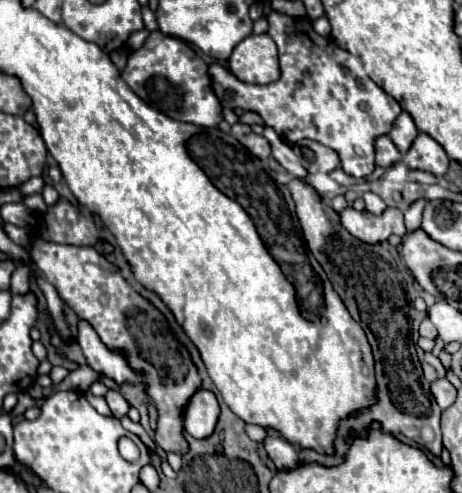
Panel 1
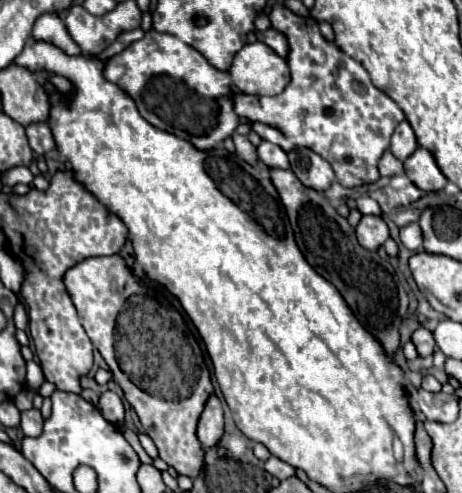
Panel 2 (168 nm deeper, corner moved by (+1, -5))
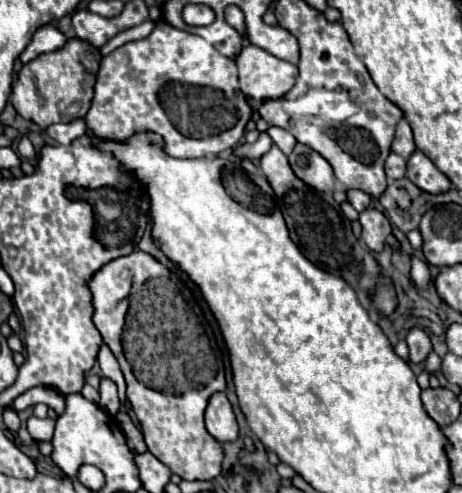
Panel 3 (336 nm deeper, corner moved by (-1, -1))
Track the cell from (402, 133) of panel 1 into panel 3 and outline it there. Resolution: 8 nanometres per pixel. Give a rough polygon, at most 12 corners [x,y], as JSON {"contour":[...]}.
{"contour":[[406,119],[396,127],[392,151],[408,159],[416,151]]}

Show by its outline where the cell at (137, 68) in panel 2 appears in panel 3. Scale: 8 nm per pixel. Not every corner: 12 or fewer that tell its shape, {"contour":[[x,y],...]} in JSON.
{"contour":[[158,21],[102,57],[94,137],[232,149],[254,113],[236,61]]}

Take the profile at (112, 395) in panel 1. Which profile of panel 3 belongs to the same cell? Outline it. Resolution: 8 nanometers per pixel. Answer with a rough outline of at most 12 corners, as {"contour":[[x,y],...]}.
{"contour":[[100,379],[100,403],[110,415],[118,413],[120,397],[112,379]]}

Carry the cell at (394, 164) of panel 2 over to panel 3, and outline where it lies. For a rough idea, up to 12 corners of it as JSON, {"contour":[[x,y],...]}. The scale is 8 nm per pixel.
{"contour":[[390,153],[386,159],[388,179],[406,175],[406,161]]}

